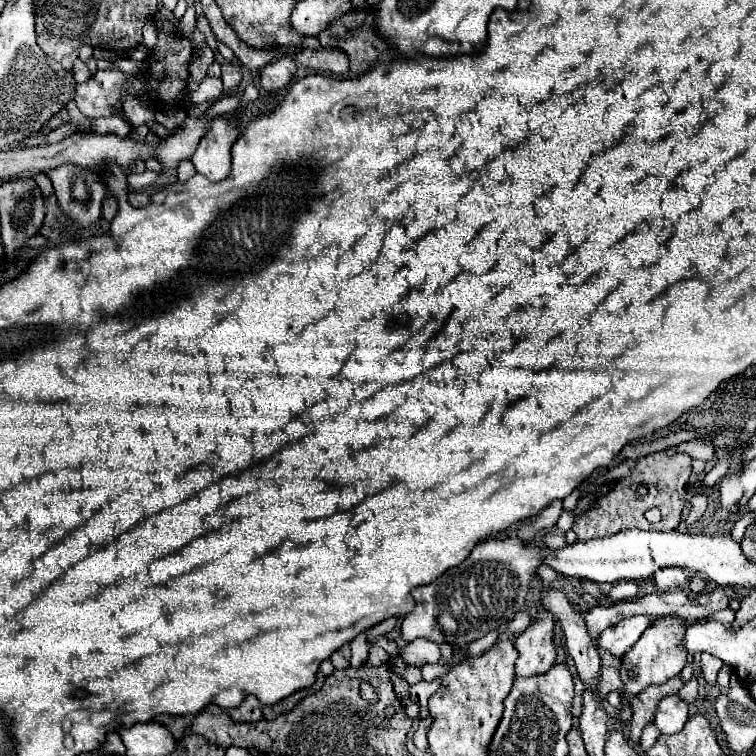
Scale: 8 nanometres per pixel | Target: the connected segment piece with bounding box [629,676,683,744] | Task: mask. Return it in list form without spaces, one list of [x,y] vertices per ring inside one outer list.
[[[679,676],[667,680],[665,684],[647,686],[639,696],[635,696],[631,700],[631,710],[633,710],[633,718],[629,724],[629,736],[635,744],[639,744],[641,738],[641,730],[645,728],[645,724],[649,724],[655,716],[655,710],[659,706],[659,702],[665,696],[677,694],[681,690],[683,682],[679,680]]]

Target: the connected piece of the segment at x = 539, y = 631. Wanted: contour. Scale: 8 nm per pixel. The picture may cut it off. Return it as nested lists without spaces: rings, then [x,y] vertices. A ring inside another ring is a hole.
[[[547,610],[539,612],[539,620],[531,622],[531,626],[515,638],[515,648],[519,652],[515,662],[517,676],[529,678],[549,670],[557,656],[553,646],[553,614]]]

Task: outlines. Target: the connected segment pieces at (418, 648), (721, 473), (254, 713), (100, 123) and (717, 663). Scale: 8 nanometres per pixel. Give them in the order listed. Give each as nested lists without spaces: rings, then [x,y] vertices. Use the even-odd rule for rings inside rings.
[[[415,640],[401,650],[401,658],[411,666],[433,664],[433,662],[437,662],[437,646],[429,640]],[[423,644],[425,644],[425,648],[423,648]]]
[[[723,459],[717,462],[703,479],[705,487],[711,488],[721,480],[727,474],[729,466],[729,459]]]
[[[245,696],[243,704],[239,708],[233,708],[229,710],[229,716],[235,720],[235,722],[252,723],[261,720],[262,709],[259,706],[259,700],[255,696]]]
[[[97,118],[97,120],[91,120],[89,130],[95,130],[95,134],[127,136],[131,132],[131,124],[125,118]]]
[[[701,654],[701,672],[703,672],[703,678],[707,680],[709,686],[715,684],[721,666],[723,666],[723,662],[719,658],[715,658],[711,654]]]

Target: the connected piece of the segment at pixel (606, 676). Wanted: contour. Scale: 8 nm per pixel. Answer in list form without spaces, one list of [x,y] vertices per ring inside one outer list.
[[[599,650],[599,652],[601,652],[601,662],[603,662],[599,692],[607,692],[607,690],[619,690],[621,692],[619,660],[615,660],[611,654],[605,654],[605,650]]]

